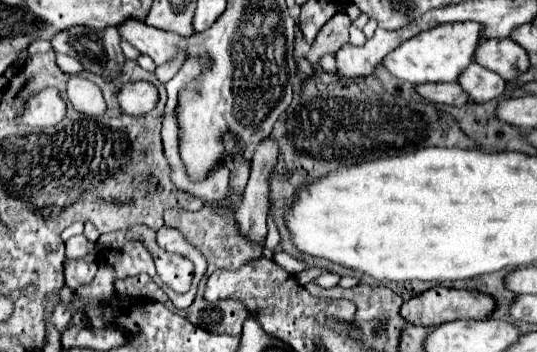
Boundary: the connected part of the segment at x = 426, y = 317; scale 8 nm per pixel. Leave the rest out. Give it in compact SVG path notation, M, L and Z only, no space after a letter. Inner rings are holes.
M432 287L408 299L400 315L406 321L434 321L442 325L456 319L486 319L494 311L494 299L480 291Z

